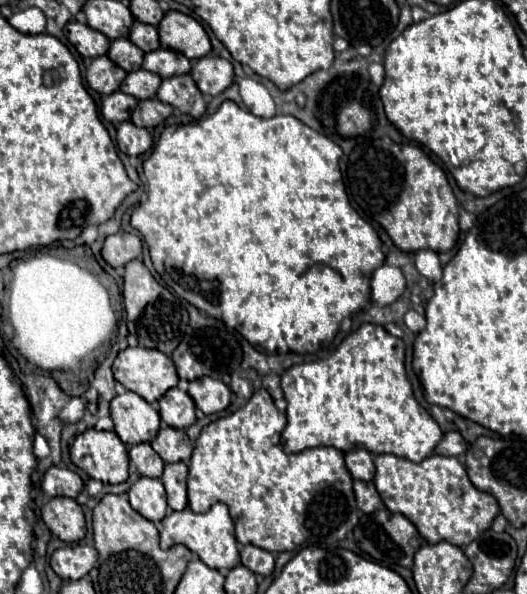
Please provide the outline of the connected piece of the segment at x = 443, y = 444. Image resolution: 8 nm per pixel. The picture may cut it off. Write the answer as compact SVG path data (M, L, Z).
M447 432L443 440L435 446L435 454L443 456L461 456L467 450L467 442L461 438L459 432Z

